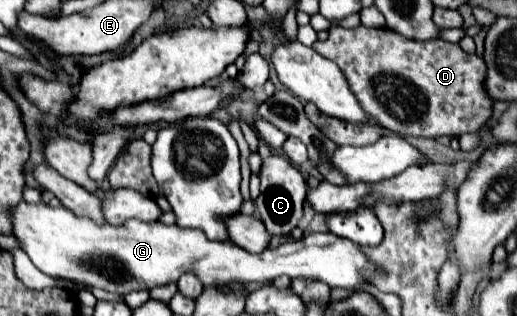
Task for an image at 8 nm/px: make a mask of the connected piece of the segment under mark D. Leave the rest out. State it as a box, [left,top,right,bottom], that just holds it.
[313,26,493,136]

